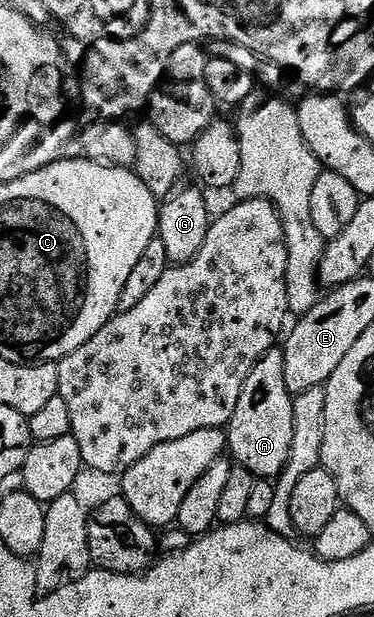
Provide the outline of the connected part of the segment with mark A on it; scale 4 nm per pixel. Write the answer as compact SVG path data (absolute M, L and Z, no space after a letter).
M278 347L272 348L264 355L264 359L260 359L260 363L256 363L256 367L252 367L252 375L248 375L244 383L244 391L240 391L240 403L236 403L236 411L232 411L232 419L225 430L229 456L241 468L248 470L255 479L277 479L292 455L294 399L295 394L290 393L284 383L282 350Z

